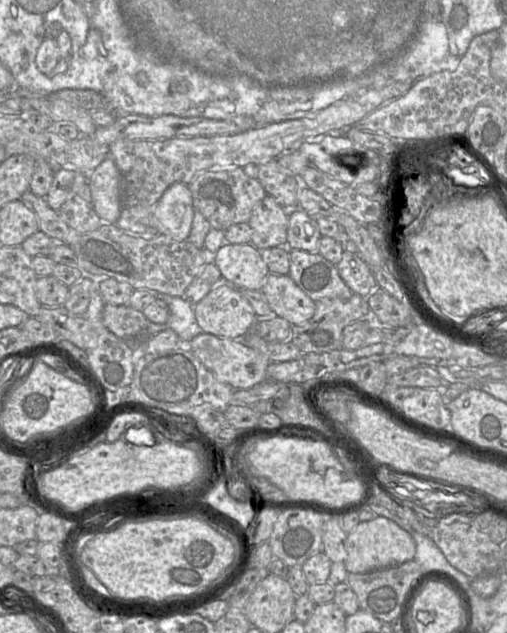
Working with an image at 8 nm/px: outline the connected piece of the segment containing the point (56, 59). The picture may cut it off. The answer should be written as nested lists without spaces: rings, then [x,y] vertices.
[[[60,28],[60,30],[55,31],[51,34],[50,37],[42,41],[41,46],[38,49],[36,55],[36,64],[38,69],[45,75],[48,75],[62,61],[67,62],[68,67],[71,54],[71,47],[72,41],[69,33],[64,28]]]

